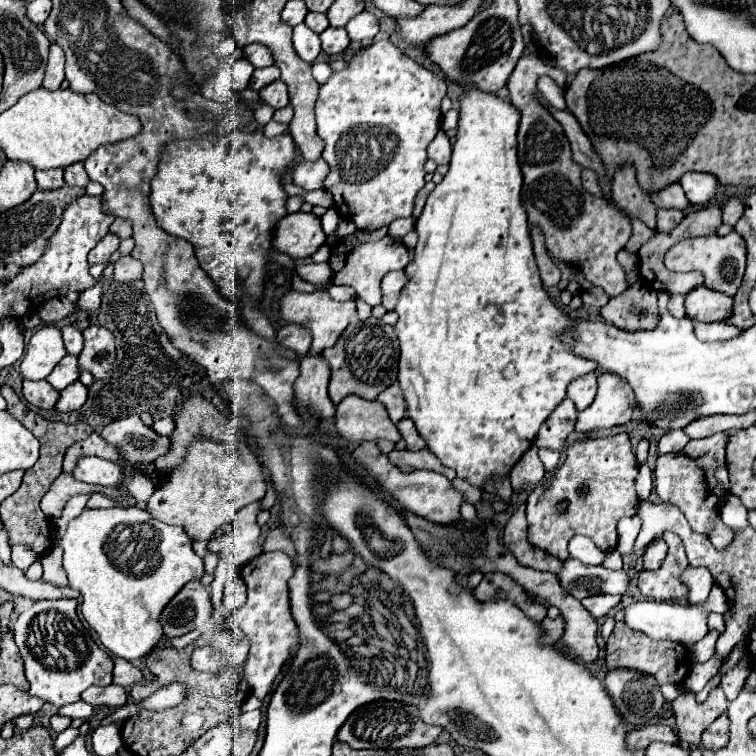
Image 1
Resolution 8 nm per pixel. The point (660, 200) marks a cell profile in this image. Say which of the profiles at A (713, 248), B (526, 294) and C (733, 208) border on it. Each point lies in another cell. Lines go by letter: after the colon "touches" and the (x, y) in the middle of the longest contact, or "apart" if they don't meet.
A: apart
B: apart
C: apart

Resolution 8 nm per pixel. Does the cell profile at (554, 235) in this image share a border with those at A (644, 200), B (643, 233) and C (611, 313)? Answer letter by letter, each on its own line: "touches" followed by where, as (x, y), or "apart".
A: touches (619, 209)
B: touches (629, 234)
C: touches (620, 293)

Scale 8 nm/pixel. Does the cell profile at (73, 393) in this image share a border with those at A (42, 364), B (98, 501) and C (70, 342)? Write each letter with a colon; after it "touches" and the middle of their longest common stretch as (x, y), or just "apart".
A: apart
B: apart
C: apart

